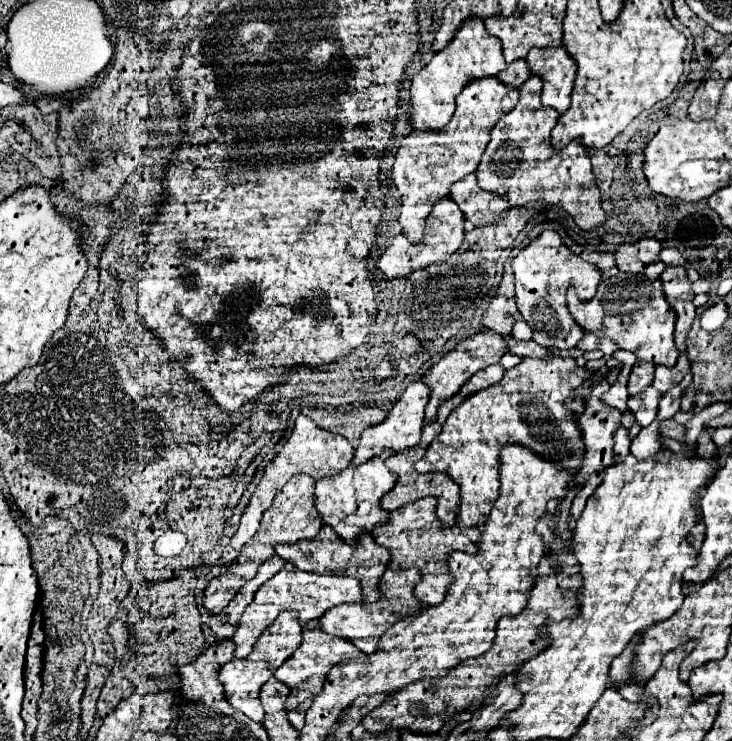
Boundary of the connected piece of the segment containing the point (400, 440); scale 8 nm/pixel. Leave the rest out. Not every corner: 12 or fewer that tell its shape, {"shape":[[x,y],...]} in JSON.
{"shape":[[410,382],[386,420],[362,432],[352,464],[418,446],[428,388]]}

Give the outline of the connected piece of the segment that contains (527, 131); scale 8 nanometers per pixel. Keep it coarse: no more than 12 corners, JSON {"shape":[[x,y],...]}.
{"shape":[[536,76],[492,128],[478,186],[606,222],[588,150],[562,152]]}

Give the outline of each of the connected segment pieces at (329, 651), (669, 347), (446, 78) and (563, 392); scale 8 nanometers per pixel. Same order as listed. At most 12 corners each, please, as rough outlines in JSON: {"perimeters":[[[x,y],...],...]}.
{"perimeters":[[[326,634],[276,670],[290,688],[286,710],[314,698],[328,670],[360,650]],[[618,272],[566,304],[576,324],[668,368],[680,354],[660,280]],[[480,18],[414,76],[410,124],[444,128],[460,90],[506,68]],[[524,358],[466,398],[416,462],[460,486],[458,526],[500,496],[500,448],[584,458],[566,406],[592,376]]]}

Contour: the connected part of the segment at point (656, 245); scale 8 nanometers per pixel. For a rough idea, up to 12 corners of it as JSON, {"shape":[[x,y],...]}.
{"shape":[[654,238],[638,242],[638,258],[644,266],[660,260],[662,242]]}

